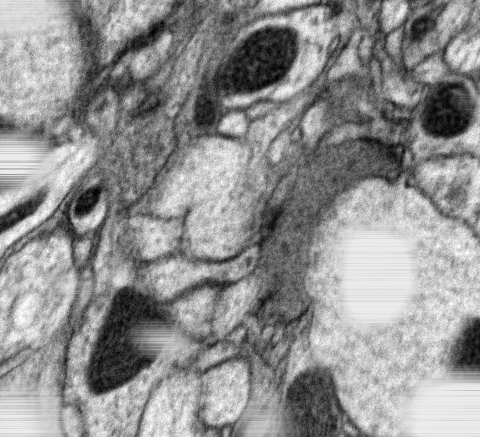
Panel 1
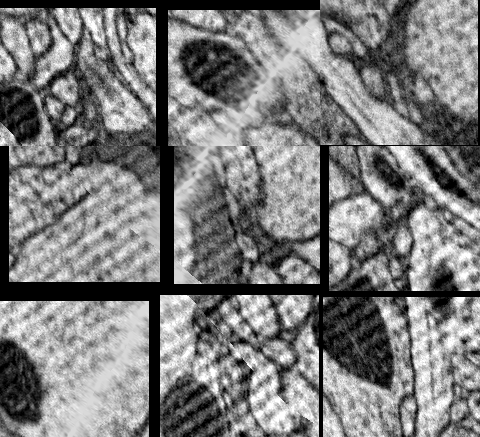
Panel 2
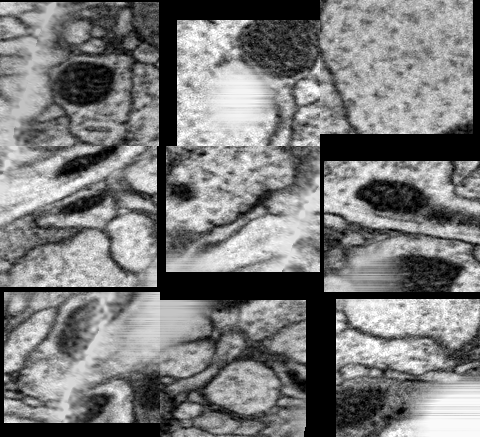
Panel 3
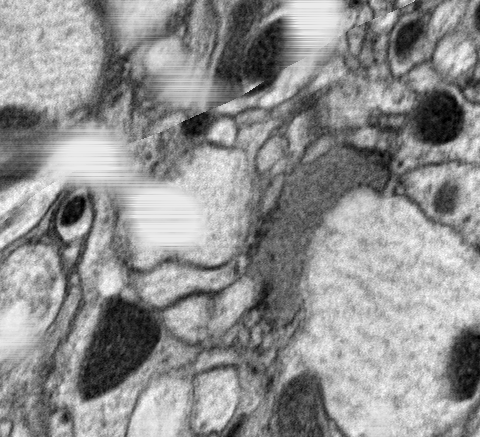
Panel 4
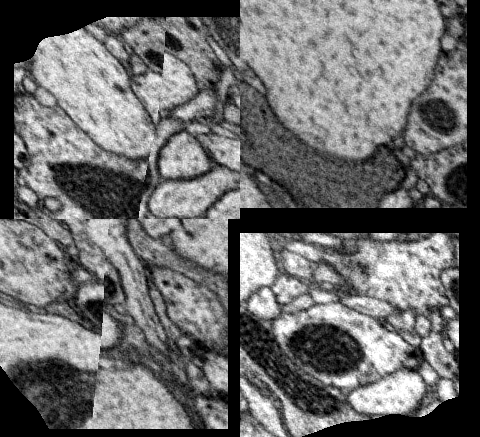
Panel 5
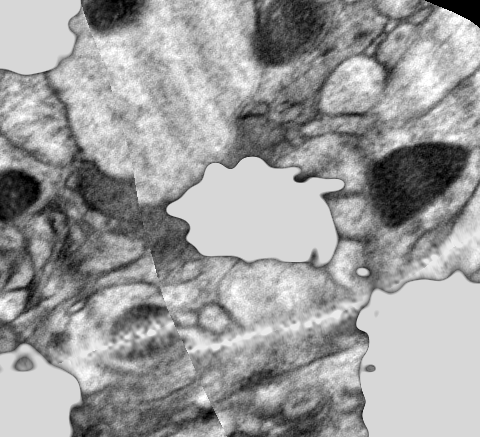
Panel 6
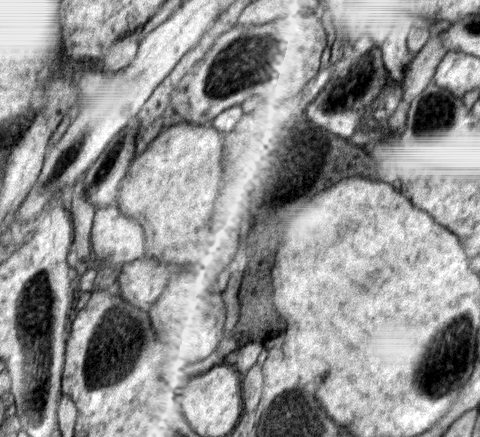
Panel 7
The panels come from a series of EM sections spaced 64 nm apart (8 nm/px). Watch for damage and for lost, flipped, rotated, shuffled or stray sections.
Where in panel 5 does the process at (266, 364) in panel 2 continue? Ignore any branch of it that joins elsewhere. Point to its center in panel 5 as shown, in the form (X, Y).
(171, 84)

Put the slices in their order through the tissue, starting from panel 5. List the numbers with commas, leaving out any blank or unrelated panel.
5, 4, 1, 6, 2, 3, 7

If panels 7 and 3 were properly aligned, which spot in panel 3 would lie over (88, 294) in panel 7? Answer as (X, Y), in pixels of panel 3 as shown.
(367, 242)

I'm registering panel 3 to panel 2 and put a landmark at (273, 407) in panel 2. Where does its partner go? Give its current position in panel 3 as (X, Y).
(250, 393)

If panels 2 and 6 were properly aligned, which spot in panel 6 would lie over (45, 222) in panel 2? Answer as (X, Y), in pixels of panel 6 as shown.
(57, 101)

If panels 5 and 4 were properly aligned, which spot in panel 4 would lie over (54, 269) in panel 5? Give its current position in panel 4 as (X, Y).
(52, 269)

